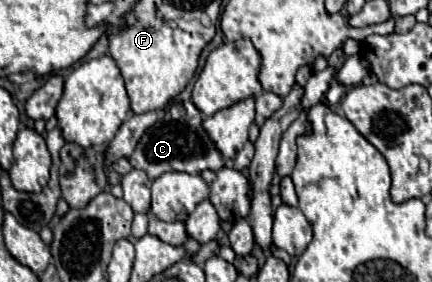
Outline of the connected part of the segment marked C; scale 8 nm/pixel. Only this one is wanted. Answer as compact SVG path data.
M179 101L167 107L159 121L143 133L137 143L137 149L129 157L129 163L135 169L143 169L151 179L167 171L185 171L185 173L201 173L205 169L219 171L225 165L221 151L215 147L207 131L203 129L203 115L193 105L193 101Z

